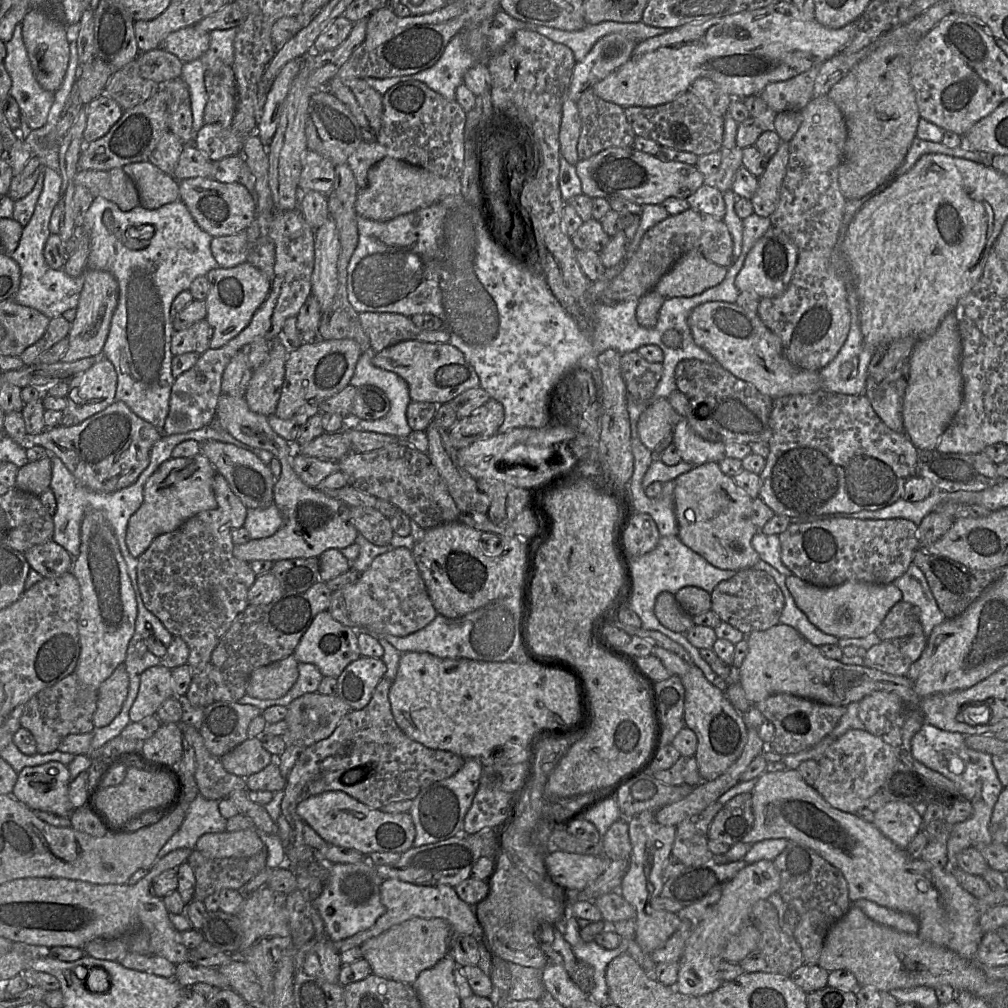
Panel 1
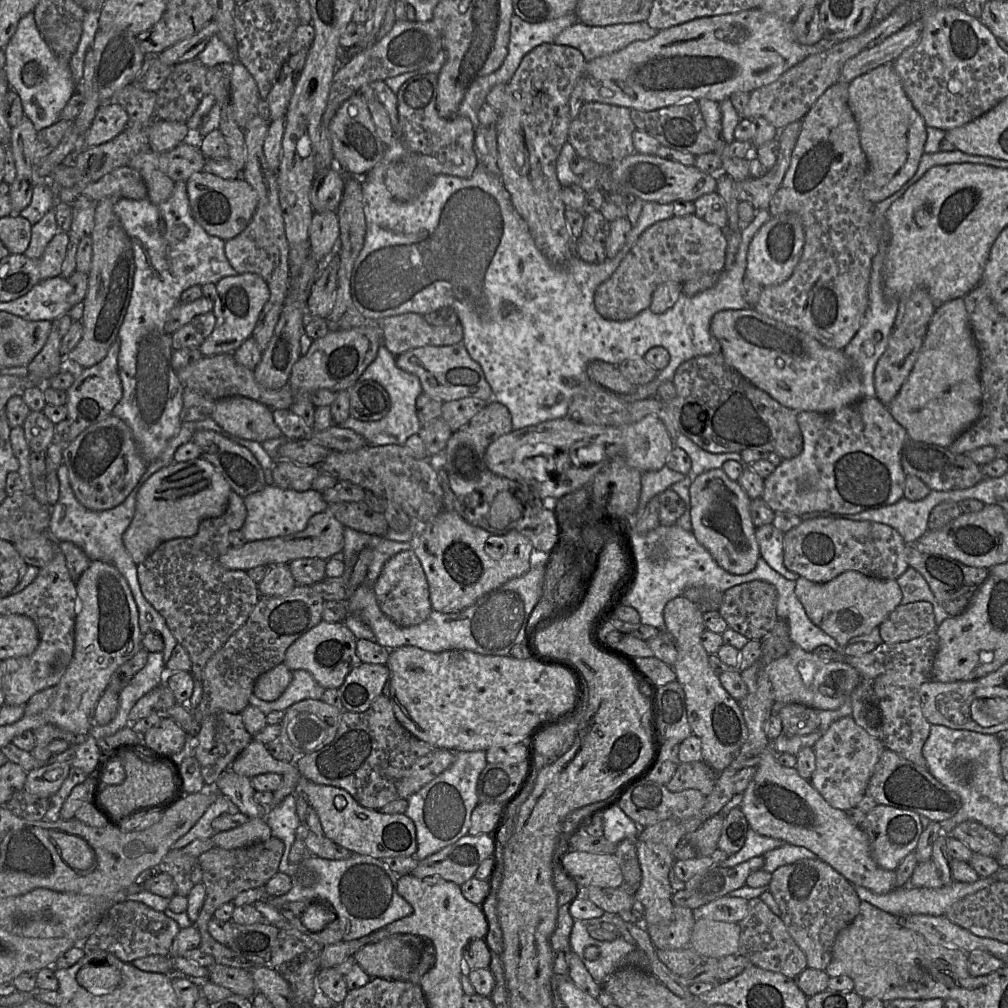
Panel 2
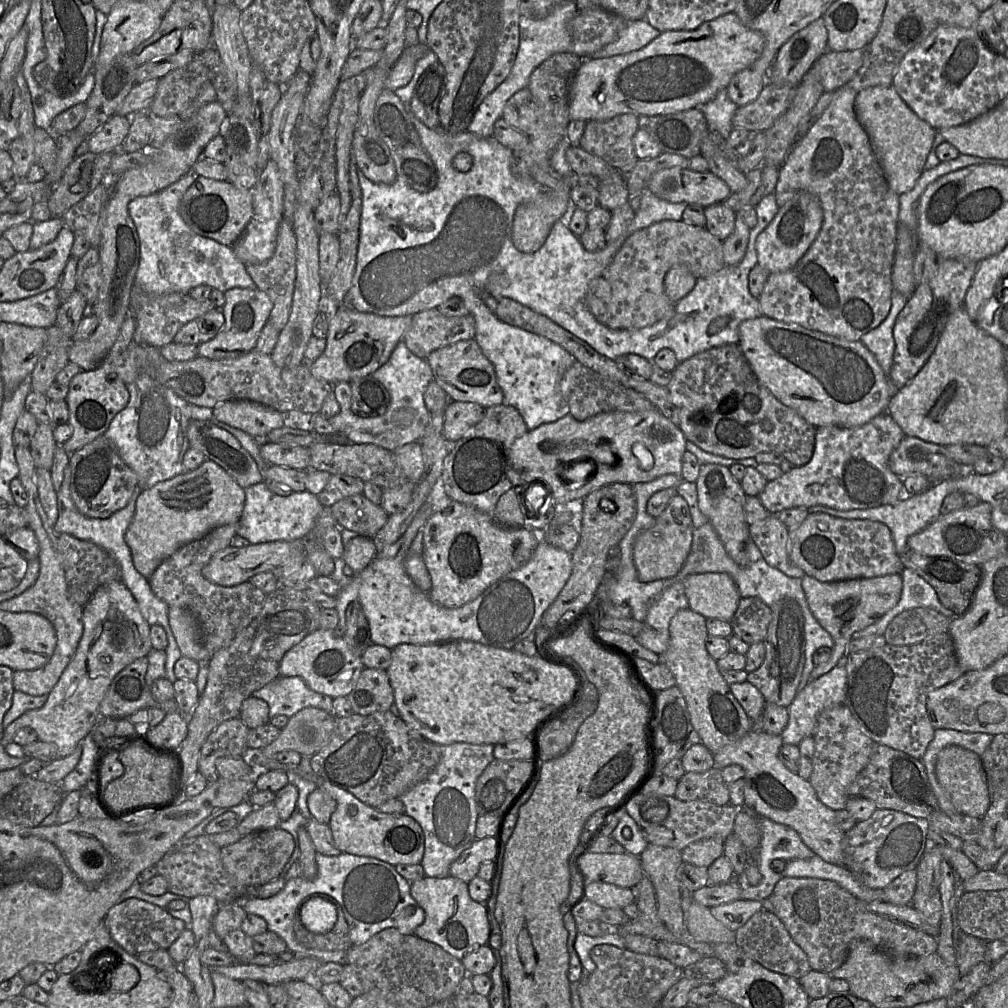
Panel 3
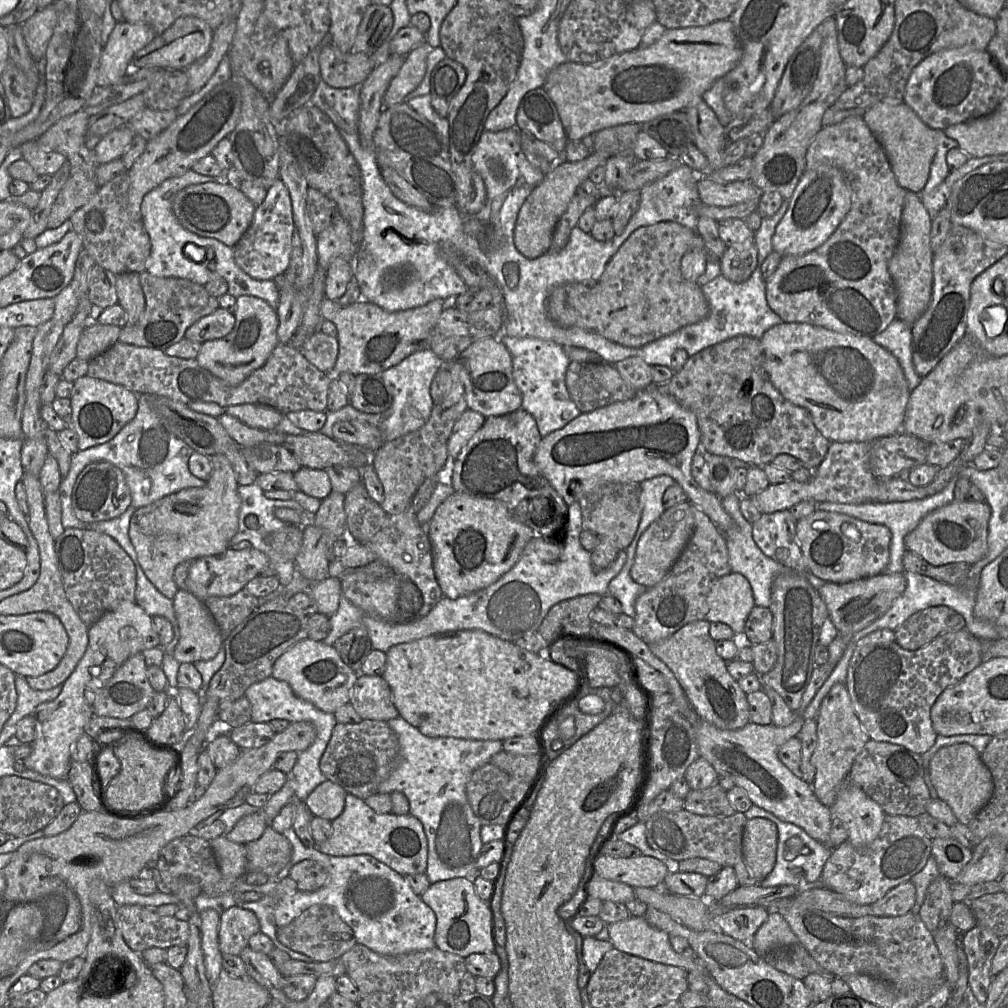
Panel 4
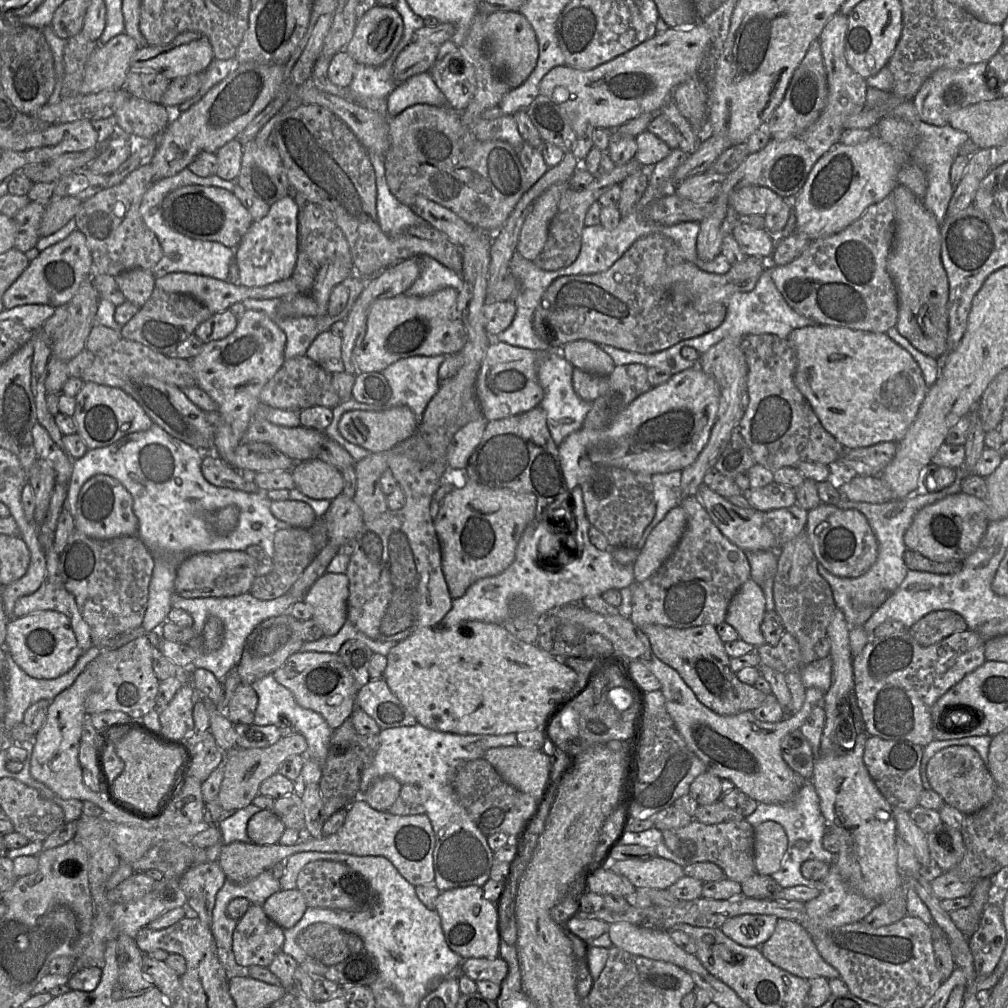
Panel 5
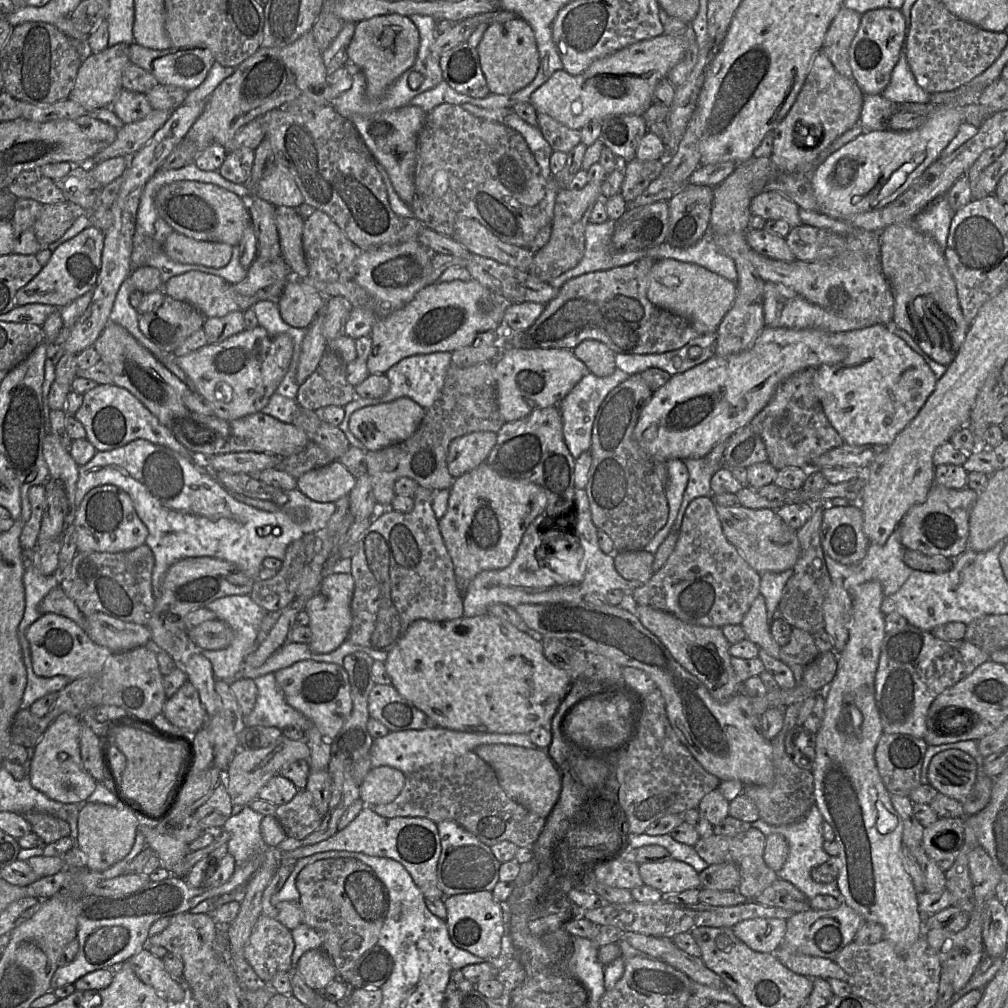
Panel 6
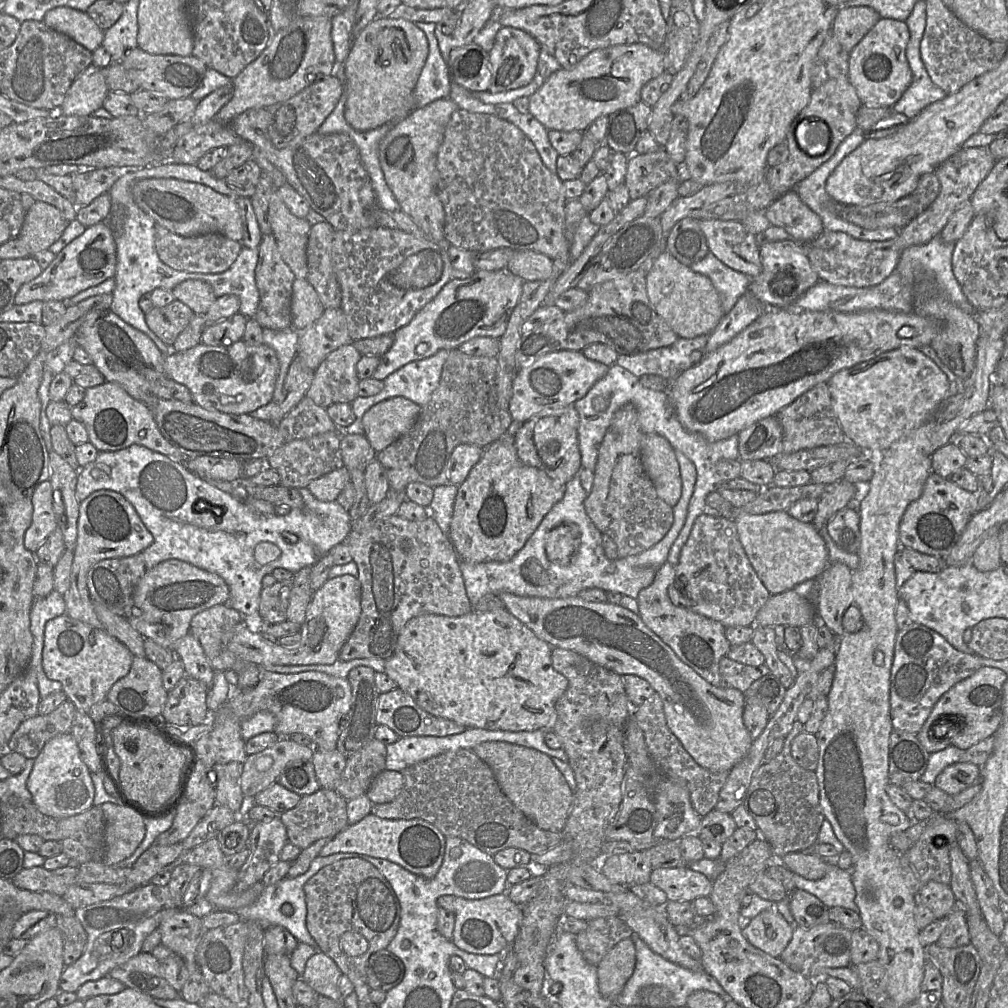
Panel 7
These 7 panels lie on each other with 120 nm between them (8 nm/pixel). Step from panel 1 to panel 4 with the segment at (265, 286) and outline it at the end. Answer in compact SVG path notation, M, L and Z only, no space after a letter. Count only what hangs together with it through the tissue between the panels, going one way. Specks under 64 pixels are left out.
M254 296L236 298L235 324L226 336L201 344L196 357L199 365L230 385L238 385L252 372L262 367L279 344L276 309Z

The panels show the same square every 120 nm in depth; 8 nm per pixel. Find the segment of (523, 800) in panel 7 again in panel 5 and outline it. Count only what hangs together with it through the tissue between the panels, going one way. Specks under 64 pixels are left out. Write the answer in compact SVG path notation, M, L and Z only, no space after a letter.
M500 746L486 750L483 758L507 783L541 802L551 772L550 757L542 750Z

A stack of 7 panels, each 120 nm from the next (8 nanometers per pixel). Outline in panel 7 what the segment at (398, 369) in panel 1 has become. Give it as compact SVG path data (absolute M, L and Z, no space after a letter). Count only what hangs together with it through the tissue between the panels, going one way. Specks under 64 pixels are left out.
M559 350L547 353L531 365L520 368L513 381L513 393L509 403L514 422L522 424L541 412L573 405L606 375L609 367L588 359L582 351Z

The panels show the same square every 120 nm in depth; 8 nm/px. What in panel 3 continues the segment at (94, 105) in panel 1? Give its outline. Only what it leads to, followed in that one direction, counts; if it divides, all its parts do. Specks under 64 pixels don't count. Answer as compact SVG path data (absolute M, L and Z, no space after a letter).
M114 114L98 131L87 139L89 151L93 153L116 152L126 139L131 118Z

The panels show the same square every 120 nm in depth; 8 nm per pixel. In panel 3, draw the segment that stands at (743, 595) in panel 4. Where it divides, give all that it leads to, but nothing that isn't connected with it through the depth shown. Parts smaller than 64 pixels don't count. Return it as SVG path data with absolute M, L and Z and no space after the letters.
M726 573L690 574L684 580L689 608L706 619L732 620L741 599L737 585Z

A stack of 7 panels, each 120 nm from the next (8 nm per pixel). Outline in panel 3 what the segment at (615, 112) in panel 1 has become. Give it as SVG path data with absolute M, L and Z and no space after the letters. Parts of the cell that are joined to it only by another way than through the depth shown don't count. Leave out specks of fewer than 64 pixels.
M621 114L605 121L590 120L586 122L579 146L628 173L638 161L633 144L638 129L638 116L634 114Z

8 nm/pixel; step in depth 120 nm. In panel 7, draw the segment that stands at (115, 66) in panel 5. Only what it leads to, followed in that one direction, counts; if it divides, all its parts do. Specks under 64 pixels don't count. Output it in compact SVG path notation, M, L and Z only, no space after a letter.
M91 64L72 83L59 113L66 116L89 116L103 106L109 89L103 69Z

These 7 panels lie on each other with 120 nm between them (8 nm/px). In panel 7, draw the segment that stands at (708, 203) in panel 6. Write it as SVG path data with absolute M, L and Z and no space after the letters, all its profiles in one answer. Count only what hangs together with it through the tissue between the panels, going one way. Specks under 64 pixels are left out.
M690 217L673 226L666 240L666 249L688 267L702 260L710 251L699 220Z

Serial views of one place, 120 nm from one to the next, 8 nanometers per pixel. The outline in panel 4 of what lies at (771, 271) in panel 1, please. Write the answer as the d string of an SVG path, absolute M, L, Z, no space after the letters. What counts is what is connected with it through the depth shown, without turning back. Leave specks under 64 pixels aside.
M822 164L807 170L797 184L786 213L772 238L773 251L782 257L804 255L821 246L838 228L851 207L851 188L836 167Z

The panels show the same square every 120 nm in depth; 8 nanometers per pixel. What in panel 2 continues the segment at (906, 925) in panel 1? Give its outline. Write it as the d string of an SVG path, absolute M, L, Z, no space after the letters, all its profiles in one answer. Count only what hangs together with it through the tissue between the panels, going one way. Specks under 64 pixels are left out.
M993 877L979 878L973 883L960 883L954 881L949 885L943 885L941 888L936 889L914 888L910 886L910 884L907 884L904 887L896 888L886 894L877 894L865 887L857 885L854 885L854 890L861 901L865 901L898 918L901 916L916 914L943 916L946 915L953 904L994 882L995 880Z

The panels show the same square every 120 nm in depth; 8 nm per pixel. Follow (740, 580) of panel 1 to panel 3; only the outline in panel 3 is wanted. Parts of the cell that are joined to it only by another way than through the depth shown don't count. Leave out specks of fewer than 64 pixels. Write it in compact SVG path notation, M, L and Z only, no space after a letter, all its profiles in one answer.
M741 597L730 621L733 634L749 645L763 642L772 619L772 610L758 597Z

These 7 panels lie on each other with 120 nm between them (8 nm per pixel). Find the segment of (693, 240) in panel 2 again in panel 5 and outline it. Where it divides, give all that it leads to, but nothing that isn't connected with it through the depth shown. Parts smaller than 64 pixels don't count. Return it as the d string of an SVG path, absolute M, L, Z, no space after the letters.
M650 234L636 240L607 270L595 274L561 276L554 280L540 299L533 318L537 336L552 349L561 349L569 342L589 340L622 350L651 354L672 347L678 342L701 336L716 329L726 316L725 304L718 304L706 313L698 312L680 291L661 288L661 276L670 267L684 262L679 245L671 238Z

